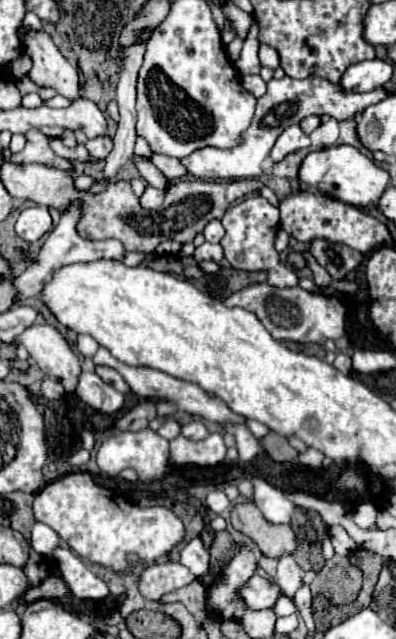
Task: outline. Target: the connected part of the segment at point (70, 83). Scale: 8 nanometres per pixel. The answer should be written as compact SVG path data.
M20 26L18 30L24 52L32 58L30 78L36 86L54 88L68 100L80 98L78 72L76 68L58 52L50 34L46 30L28 30Z

